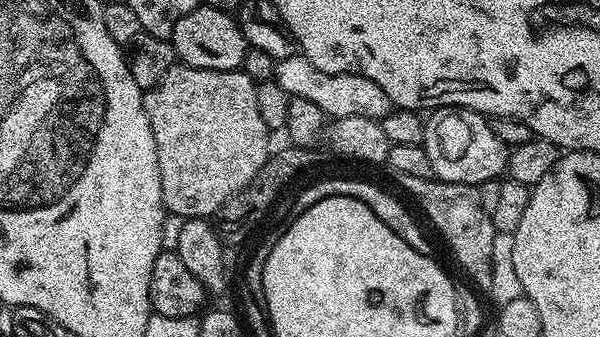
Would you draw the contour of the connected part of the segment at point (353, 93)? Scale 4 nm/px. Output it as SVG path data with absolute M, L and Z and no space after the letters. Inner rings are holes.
M300 53L274 62L272 82L277 83L279 89L283 89L290 97L303 97L303 101L312 101L315 105L319 105L319 109L323 109L326 117L333 119L367 117L380 121L391 110L387 93L383 93L383 89L379 89L375 81L362 75L323 73L315 69L315 65L311 65L311 61L307 61Z

